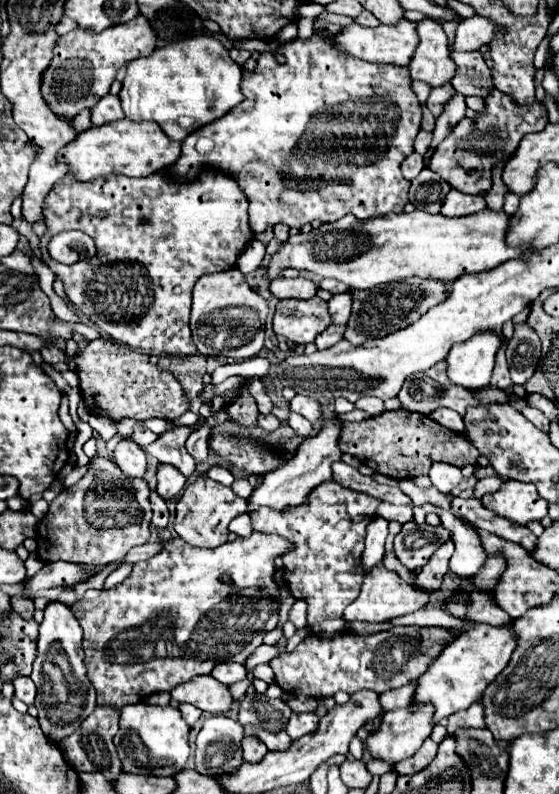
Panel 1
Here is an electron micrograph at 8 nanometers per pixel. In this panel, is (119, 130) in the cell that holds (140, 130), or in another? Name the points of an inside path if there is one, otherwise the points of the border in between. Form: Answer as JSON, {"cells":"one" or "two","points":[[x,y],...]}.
{"cells":"one","points":[[129,125]]}

